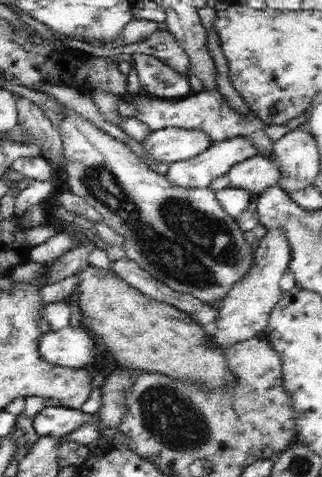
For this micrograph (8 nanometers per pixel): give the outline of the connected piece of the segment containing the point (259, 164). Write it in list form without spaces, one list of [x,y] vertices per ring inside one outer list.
[[[260,152],[233,166],[228,176],[229,186],[242,187],[257,197],[265,188],[277,185],[280,171],[272,155]]]

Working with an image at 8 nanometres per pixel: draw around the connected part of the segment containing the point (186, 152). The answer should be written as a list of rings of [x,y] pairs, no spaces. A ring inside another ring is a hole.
[[[166,126],[152,132],[145,142],[145,152],[166,163],[194,158],[213,143],[210,132],[200,127]]]

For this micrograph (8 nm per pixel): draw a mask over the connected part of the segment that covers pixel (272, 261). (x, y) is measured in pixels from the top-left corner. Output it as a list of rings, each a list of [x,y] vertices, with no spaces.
[[[272,226],[267,229],[265,236],[256,246],[256,261],[254,270],[249,277],[233,286],[233,289],[222,300],[222,306],[216,310],[214,320],[204,326],[206,334],[206,348],[225,348],[252,337],[258,337],[266,326],[270,310],[281,296],[278,283],[293,261],[293,250],[287,234],[288,227]]]

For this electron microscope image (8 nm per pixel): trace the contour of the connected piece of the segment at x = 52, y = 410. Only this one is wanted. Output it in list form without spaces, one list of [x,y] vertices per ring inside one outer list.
[[[60,405],[44,407],[33,419],[33,427],[40,437],[60,437],[76,430],[78,425],[86,422],[88,418],[91,418],[91,415],[83,413],[81,409]]]

